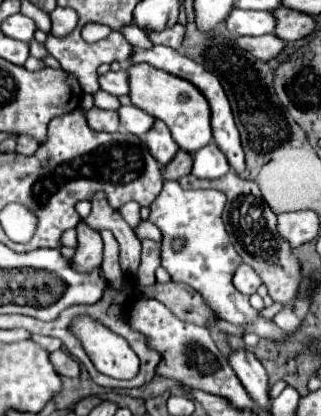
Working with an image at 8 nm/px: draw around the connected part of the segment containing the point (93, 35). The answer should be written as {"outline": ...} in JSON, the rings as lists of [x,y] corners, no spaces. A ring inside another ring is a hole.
{"outline":[[[87,23],[85,25],[85,41],[87,43],[93,43],[93,41],[99,41],[103,37],[107,37],[111,33],[111,29],[107,25],[95,25],[95,23]]]}

